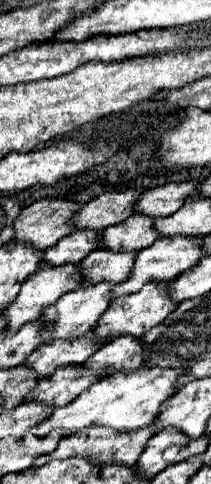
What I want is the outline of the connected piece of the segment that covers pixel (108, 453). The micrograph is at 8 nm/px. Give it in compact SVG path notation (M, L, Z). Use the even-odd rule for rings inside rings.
M90 426L88 430L82 430L78 434L72 434L72 436L66 436L58 442L58 448L50 454L44 454L40 458L34 460L32 468L38 468L38 466L44 466L46 462L50 460L64 460L64 458L70 458L70 456L78 456L78 458L88 458L92 464L100 466L100 464L120 464L120 466L134 466L138 462L138 456L140 452L144 450L148 438L152 436L150 428L144 428L144 430L136 430L136 432L118 432L118 430L110 430L106 426Z

